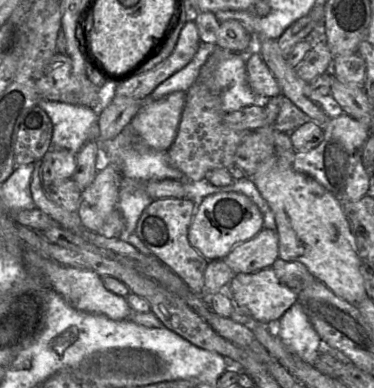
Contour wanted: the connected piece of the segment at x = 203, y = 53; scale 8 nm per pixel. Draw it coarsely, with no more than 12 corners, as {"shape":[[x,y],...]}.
{"shape":[[201,42],[184,68],[159,84],[149,99],[187,92],[216,45]]}

